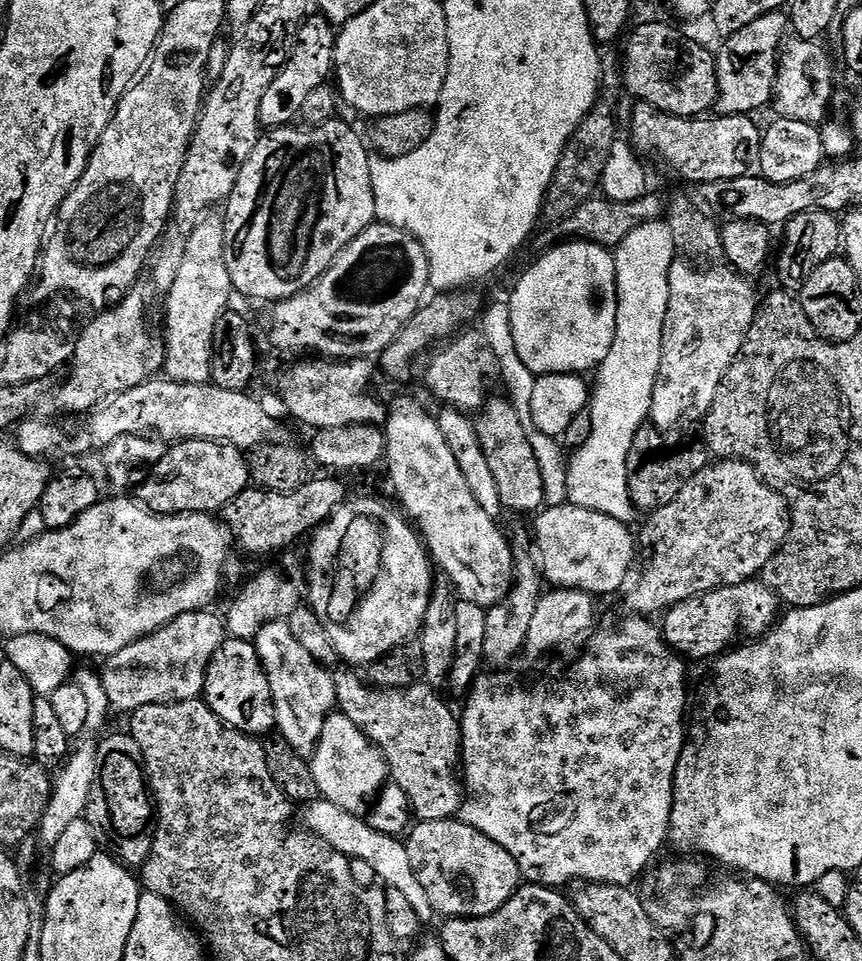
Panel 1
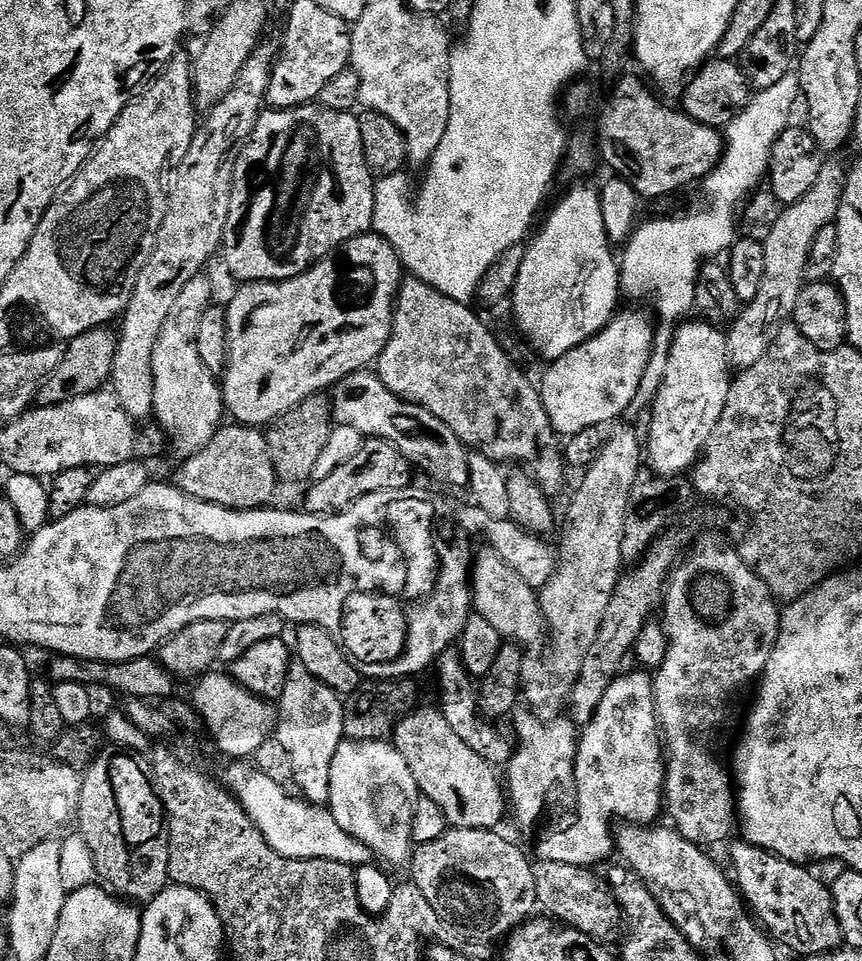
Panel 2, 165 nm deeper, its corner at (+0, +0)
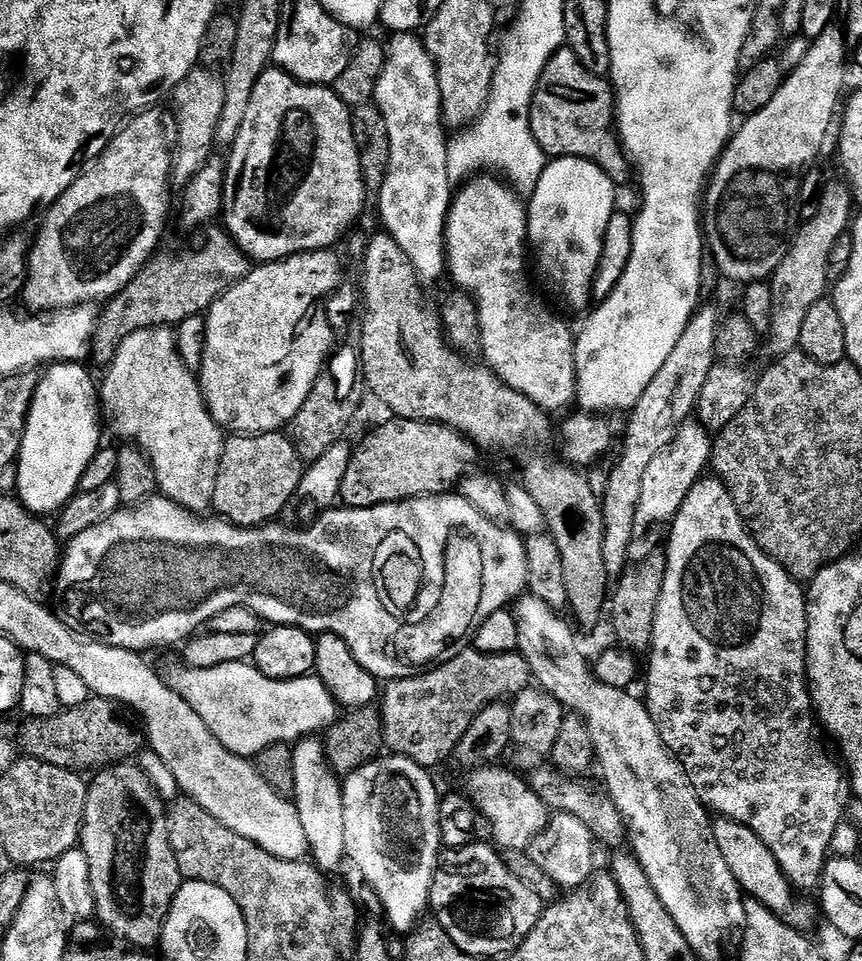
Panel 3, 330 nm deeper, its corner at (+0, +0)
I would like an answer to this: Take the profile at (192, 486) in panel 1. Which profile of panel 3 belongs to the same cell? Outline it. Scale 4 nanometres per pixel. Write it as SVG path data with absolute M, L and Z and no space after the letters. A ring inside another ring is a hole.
M283 431L262 432L259 436L229 435L214 482L215 515L240 528L258 528L275 521L276 515L293 502L305 469Z

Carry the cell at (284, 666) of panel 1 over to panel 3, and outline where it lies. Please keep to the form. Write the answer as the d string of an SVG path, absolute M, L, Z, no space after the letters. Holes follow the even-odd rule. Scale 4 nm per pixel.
M305 737L291 751L293 780L292 801L298 810L302 830L306 833L311 859L321 871L339 868L345 859L345 830L343 829L343 785L332 771L325 745L317 737Z

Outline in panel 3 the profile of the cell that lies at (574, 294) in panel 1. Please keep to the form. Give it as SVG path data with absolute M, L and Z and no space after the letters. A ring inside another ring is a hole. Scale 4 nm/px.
M561 156L545 163L542 178L533 190L526 204L528 214L528 244L536 251L536 260L544 267L544 272L560 287L560 292L572 304L589 303L592 283L596 271L600 269L602 242L610 218L618 210L616 185L594 162L577 156Z

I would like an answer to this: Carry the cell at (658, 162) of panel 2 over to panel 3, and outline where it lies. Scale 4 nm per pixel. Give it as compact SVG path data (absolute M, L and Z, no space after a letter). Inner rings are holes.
M570 49L557 50L546 62L542 78L534 90L530 126L545 157L577 156L594 162L618 186L624 186L630 176L630 161L614 127L616 93L603 76L596 76Z

